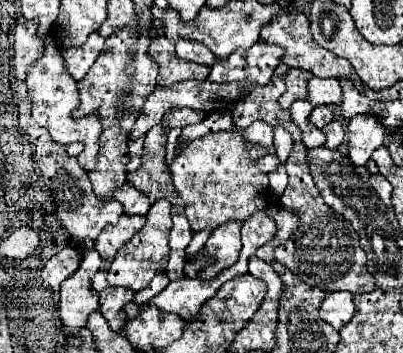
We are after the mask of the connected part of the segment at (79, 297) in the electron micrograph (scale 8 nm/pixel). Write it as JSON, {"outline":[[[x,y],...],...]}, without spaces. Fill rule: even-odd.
{"outline":[[[88,248],[82,252],[80,268],[60,286],[60,320],[72,334],[86,326],[88,316],[98,310],[98,298],[92,290],[92,276],[100,270],[100,266],[100,254],[94,248]]]}

